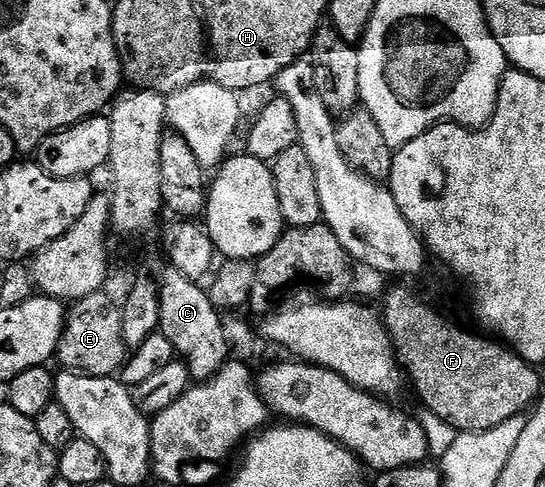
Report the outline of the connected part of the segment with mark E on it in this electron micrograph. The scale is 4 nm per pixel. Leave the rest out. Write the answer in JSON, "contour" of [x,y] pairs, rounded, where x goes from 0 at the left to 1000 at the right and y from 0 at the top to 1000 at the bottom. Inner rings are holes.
{"contour":[[[191,598],[167,604],[160,612],[139,618],[125,634],[119,651],[119,676],[112,688],[112,700],[105,713],[103,745],[112,745],[114,758],[128,764],[149,764],[154,772],[204,772],[213,774],[222,762],[222,749],[233,737],[233,717],[226,702],[226,653],[217,618],[193,608]]]}

